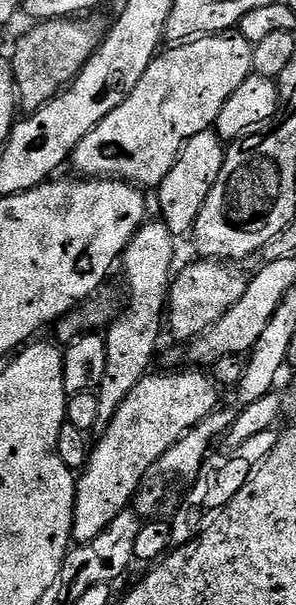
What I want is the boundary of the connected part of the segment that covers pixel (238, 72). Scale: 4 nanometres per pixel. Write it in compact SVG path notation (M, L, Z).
M238 32L212 34L167 49L156 54L127 99L77 144L69 162L83 174L79 176L158 188L177 164L185 143L214 127L225 100L253 73L253 44Z

